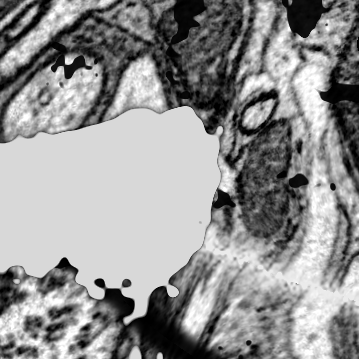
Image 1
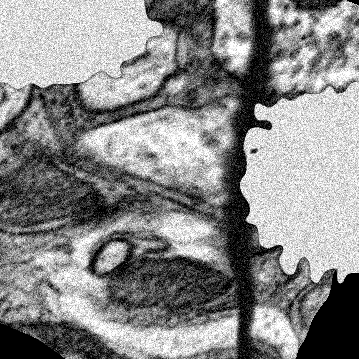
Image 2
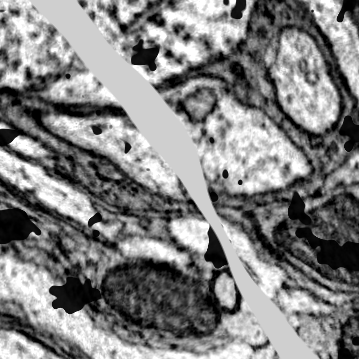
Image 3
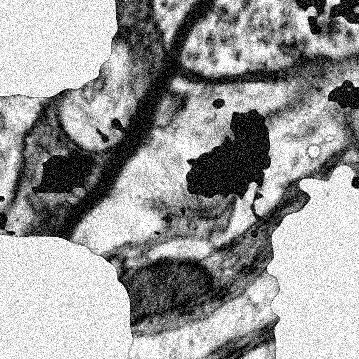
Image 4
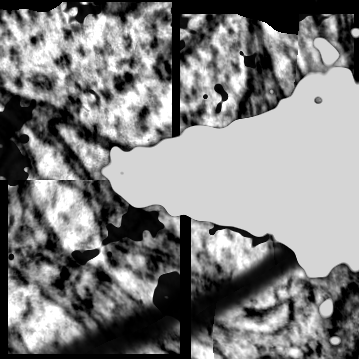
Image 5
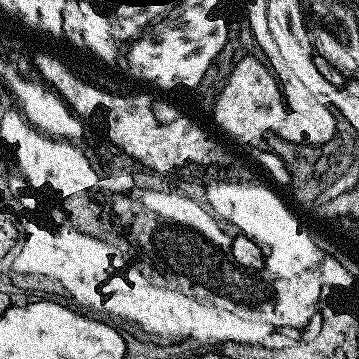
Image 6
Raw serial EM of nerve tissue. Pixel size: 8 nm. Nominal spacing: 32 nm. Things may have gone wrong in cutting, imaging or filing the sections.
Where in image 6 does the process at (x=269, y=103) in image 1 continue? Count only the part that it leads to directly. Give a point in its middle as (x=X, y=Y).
(x=246, y=253)

